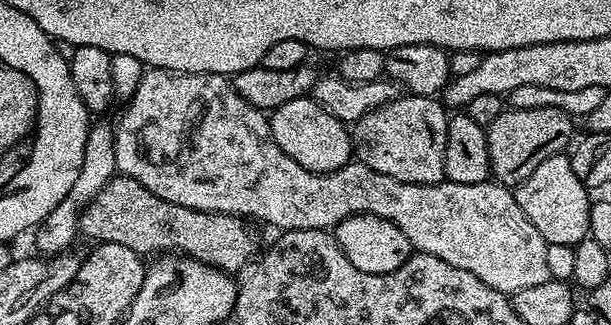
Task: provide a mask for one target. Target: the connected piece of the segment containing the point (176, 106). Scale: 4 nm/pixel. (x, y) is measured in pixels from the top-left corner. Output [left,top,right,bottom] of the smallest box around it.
[114,68,551,296]

